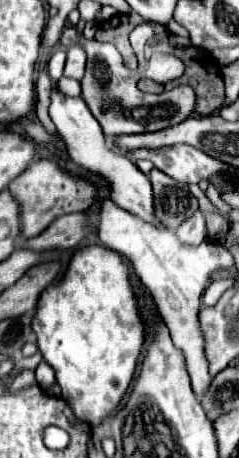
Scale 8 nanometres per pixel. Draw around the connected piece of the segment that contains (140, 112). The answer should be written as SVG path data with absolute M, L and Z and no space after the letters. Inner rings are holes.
M67 27L61 33L61 45L65 45L65 47L73 45L79 39L87 51L87 69L85 69L85 77L81 79L81 89L83 89L81 97L87 103L93 117L103 127L103 133L107 137L167 129L167 127L179 125L181 121L185 121L187 117L191 117L195 113L197 97L195 97L195 89L191 89L191 85L181 83L171 91L143 93L137 87L135 71L131 71L123 65L123 59L119 55L119 51L115 49L115 45L99 43L95 39L87 41L83 37L77 37L75 27Z

